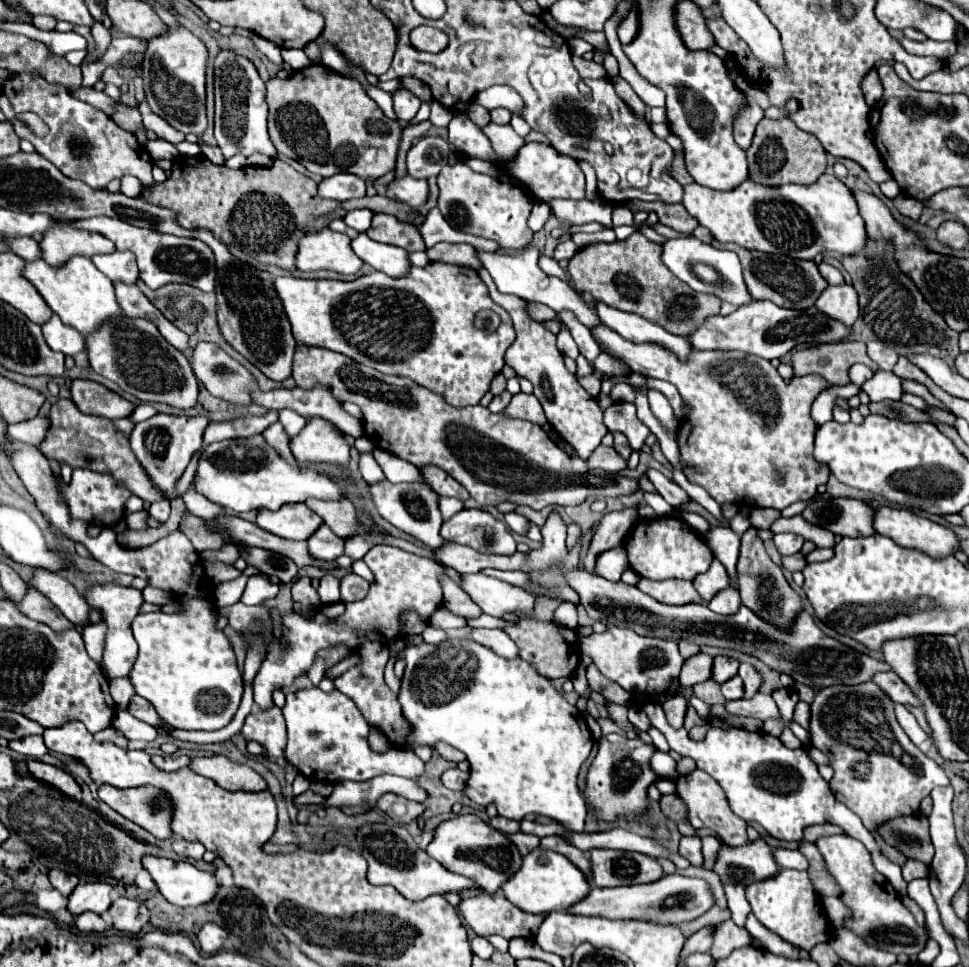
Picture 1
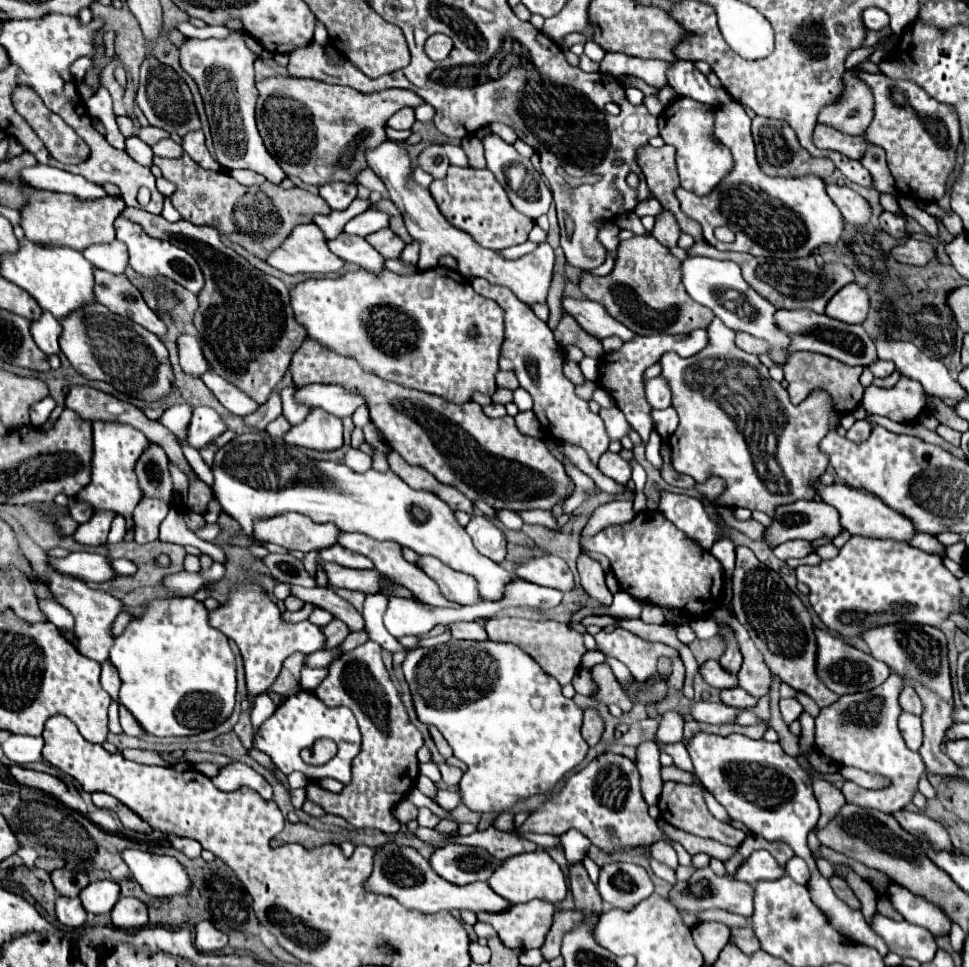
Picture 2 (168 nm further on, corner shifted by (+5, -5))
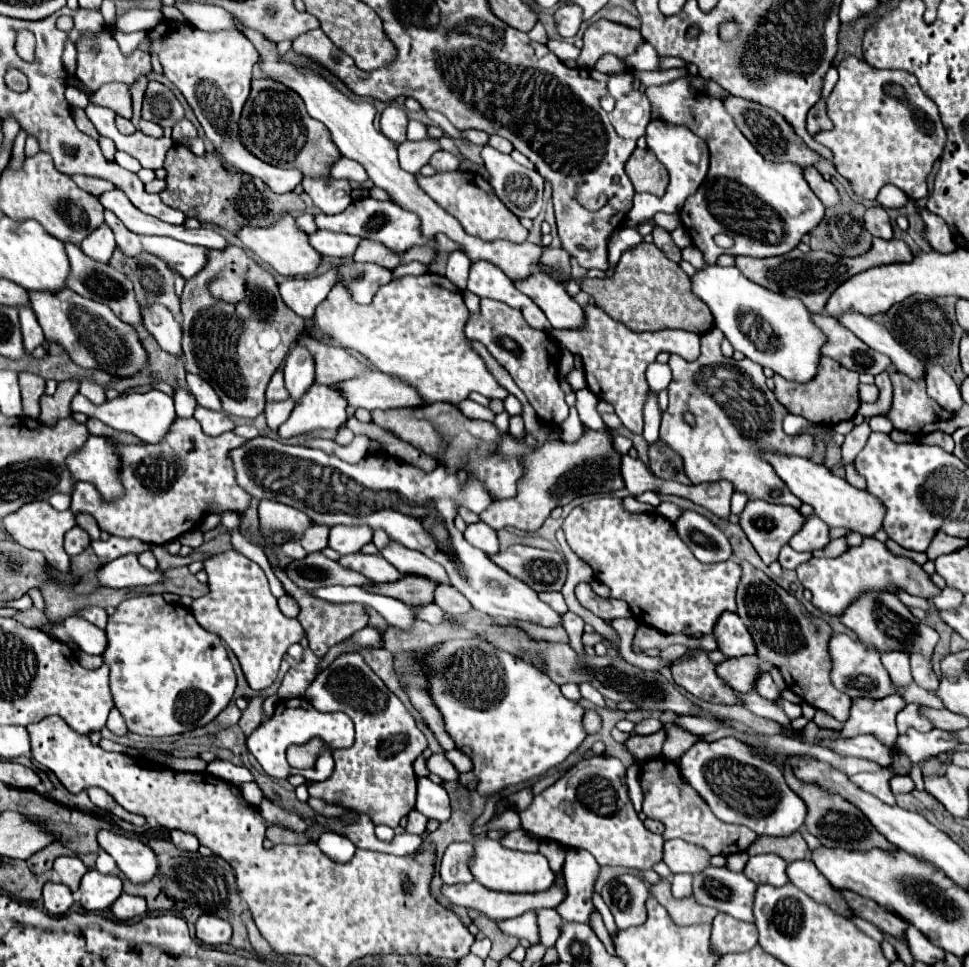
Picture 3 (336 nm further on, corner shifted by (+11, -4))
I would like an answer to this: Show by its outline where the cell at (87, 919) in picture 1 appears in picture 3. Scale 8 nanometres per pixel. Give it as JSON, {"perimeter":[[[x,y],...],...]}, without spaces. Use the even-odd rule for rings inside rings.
{"perimeter":[[[48,881],[44,885],[42,899],[50,915],[64,915],[74,903],[72,891],[64,883],[54,883],[54,881]]]}

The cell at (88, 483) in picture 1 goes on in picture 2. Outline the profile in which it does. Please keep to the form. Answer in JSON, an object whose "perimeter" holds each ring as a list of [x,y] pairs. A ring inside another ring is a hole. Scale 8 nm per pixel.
{"perimeter":[[[92,422],[93,428],[93,459],[92,480],[88,486],[84,486],[76,500],[92,506],[94,510],[114,510],[122,514],[127,521],[126,530],[132,528],[132,510],[140,502],[140,490],[134,474],[134,464],[140,458],[142,450],[148,446],[148,438],[136,430],[134,426],[120,424],[120,422]]]}

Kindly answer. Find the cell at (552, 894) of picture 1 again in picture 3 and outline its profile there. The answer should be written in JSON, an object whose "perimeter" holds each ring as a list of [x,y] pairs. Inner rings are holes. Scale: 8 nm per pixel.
{"perimeter":[[[482,837],[474,839],[474,855],[470,859],[470,871],[478,883],[482,883],[486,889],[492,891],[504,891],[504,893],[538,893],[550,889],[554,883],[554,873],[540,853],[524,853],[524,851],[512,851],[504,845],[498,845],[498,841]]]}

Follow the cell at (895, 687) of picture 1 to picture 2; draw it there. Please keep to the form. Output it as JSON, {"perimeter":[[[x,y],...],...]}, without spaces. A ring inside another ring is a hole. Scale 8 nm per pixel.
{"perimeter":[[[906,684],[906,686],[902,688],[902,694],[898,696],[898,702],[900,702],[900,706],[902,706],[904,712],[916,714],[916,716],[922,714],[922,702],[920,702],[916,690],[914,690],[910,684]]]}

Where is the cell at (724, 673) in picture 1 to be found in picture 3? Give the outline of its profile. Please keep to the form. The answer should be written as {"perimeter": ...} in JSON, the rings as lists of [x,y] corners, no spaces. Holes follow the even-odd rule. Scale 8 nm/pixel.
{"perimeter":[[[724,613],[716,623],[714,635],[718,639],[718,649],[728,657],[740,657],[748,653],[756,653],[756,645],[746,625],[734,613]]]}

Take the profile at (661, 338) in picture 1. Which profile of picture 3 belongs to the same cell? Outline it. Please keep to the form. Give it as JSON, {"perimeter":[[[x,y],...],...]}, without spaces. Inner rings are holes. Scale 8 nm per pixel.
{"perimeter":[[[536,271],[536,273],[528,275],[528,279],[516,281],[514,285],[516,285],[516,289],[520,289],[520,293],[530,297],[544,311],[544,315],[548,317],[552,327],[556,327],[556,329],[578,329],[578,327],[584,325],[584,311],[582,311],[582,307],[566,293],[566,287],[562,283],[558,283],[556,279],[552,279],[550,275]]]}

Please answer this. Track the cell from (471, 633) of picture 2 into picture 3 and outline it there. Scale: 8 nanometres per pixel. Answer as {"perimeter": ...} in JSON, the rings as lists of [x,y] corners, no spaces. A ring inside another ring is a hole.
{"perimeter":[[[430,603],[430,605],[422,605],[422,607],[418,607],[418,609],[420,609],[418,619],[426,621],[426,623],[430,623],[430,625],[448,623],[448,621],[444,619],[444,611],[442,611],[438,605],[434,605],[434,603]]]}

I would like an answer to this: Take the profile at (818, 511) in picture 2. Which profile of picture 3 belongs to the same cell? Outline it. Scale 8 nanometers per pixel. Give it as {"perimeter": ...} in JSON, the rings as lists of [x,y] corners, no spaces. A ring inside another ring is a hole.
{"perimeter":[[[760,499],[748,501],[740,513],[740,527],[766,565],[778,561],[782,545],[804,525],[804,517],[790,505],[774,505]]]}

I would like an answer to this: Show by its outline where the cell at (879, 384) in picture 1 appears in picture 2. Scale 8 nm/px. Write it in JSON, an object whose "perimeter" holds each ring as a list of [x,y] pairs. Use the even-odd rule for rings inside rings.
{"perimeter":[[[902,376],[892,388],[868,386],[864,390],[862,406],[868,414],[886,416],[894,422],[914,422],[920,412],[924,412],[924,388],[920,382]]]}

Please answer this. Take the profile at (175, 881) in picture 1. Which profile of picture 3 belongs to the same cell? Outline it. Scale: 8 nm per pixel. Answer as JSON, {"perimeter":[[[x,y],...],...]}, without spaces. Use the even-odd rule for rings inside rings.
{"perimeter":[[[108,829],[98,831],[98,845],[114,857],[120,871],[132,883],[146,883],[156,875],[156,855],[154,851],[144,845],[140,839],[132,839],[126,835],[112,833]]]}

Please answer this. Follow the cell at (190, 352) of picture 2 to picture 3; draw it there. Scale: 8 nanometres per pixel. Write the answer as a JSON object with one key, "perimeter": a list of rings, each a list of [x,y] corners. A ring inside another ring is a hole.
{"perimeter":[[[164,305],[142,307],[142,323],[164,351],[172,353],[174,357],[182,357],[182,327]]]}

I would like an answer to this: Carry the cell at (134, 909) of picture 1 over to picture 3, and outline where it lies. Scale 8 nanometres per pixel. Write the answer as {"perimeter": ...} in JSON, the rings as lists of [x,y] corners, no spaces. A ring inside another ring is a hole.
{"perimeter":[[[122,893],[110,909],[118,921],[128,921],[128,919],[134,919],[134,917],[140,917],[146,913],[146,901],[136,895]]]}

